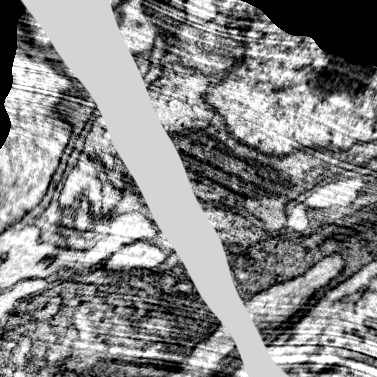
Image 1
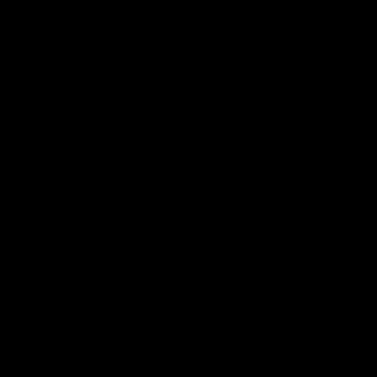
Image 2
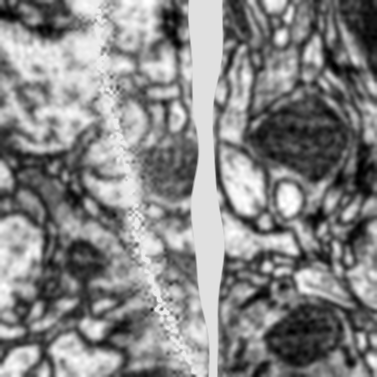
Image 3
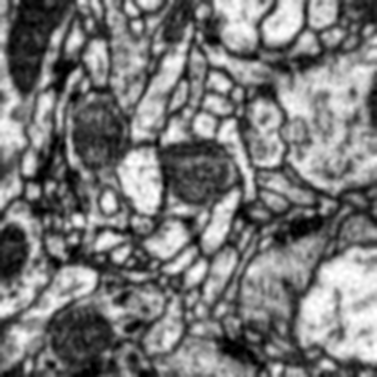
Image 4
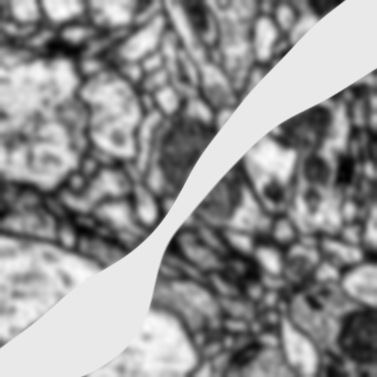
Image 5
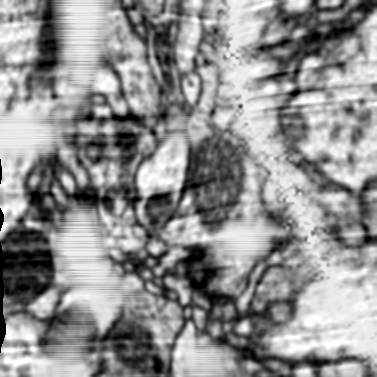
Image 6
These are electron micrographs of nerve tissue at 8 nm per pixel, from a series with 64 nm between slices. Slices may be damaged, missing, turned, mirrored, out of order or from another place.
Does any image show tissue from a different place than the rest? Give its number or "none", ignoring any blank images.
1

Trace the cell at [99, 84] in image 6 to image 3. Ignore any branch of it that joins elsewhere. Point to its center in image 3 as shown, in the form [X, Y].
[313, 54]

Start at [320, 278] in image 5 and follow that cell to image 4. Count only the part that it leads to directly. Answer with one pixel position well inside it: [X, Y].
[140, 275]

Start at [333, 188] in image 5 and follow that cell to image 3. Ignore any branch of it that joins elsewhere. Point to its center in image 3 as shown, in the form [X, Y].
[302, 139]

